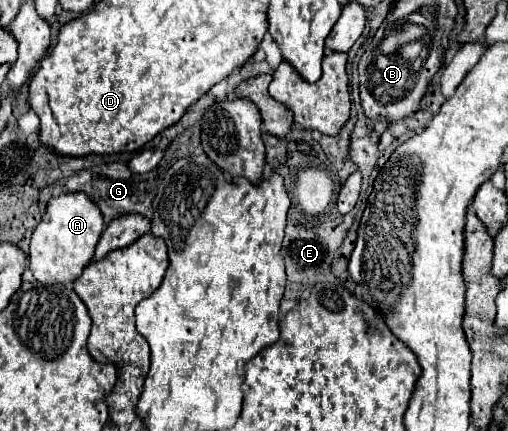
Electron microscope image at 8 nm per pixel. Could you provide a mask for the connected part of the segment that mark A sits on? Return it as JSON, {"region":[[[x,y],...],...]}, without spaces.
{"region":[[[71,192],[51,198],[47,210],[33,230],[29,248],[29,270],[41,282],[73,282],[81,276],[83,268],[93,260],[95,246],[101,238],[105,224],[99,208],[85,196],[85,192]]]}

